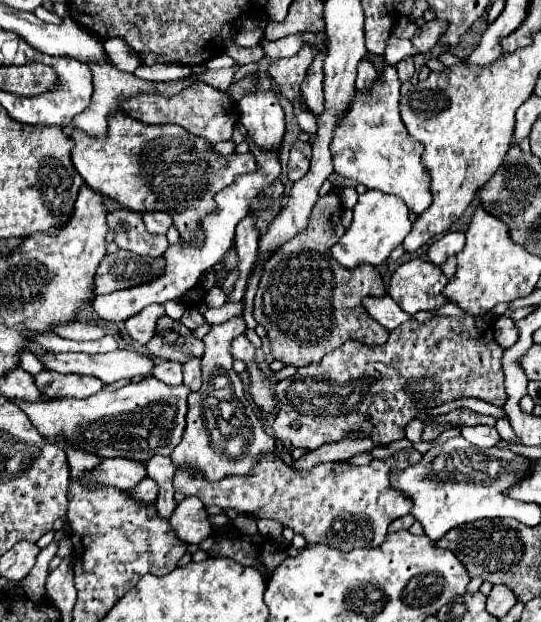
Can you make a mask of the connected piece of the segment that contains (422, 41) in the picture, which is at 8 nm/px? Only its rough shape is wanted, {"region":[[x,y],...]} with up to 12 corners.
{"region":[[427,21],[415,31],[411,43],[417,53],[429,53],[447,23]]}

